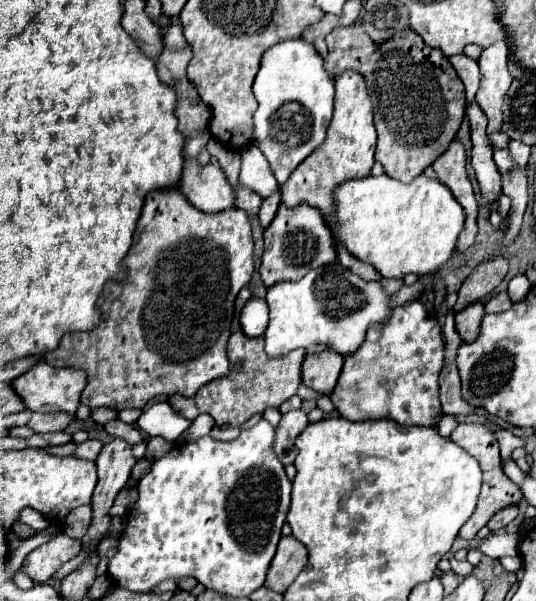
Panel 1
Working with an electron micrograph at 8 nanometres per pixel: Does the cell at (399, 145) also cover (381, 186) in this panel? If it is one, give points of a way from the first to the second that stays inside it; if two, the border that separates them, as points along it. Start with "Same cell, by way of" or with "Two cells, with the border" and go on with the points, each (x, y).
Two cells, with the border (384, 174), (403, 183), (410, 183), (415, 177), (423, 174)

